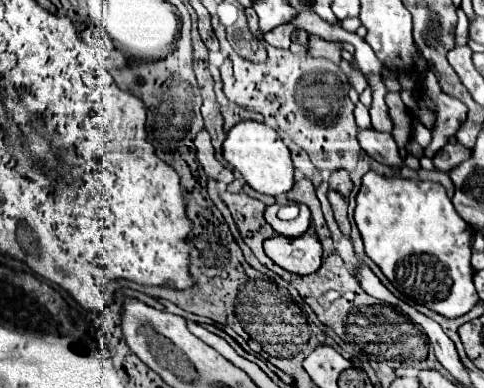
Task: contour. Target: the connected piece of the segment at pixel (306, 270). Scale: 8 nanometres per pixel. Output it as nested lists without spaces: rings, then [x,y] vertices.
[[[313,229],[305,231],[297,239],[289,239],[283,235],[275,235],[267,239],[265,253],[273,259],[279,267],[297,273],[309,275],[321,267],[321,243]]]

